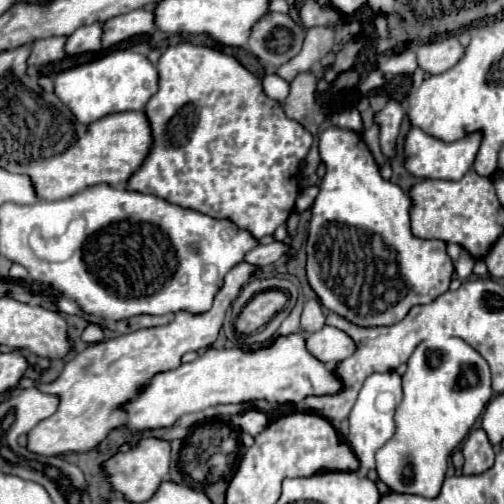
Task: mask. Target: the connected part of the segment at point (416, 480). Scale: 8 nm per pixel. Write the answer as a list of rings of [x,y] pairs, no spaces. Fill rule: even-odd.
[[[441,337],[423,341],[407,361],[407,371],[403,373],[403,401],[395,411],[395,435],[385,443],[375,459],[377,459],[377,475],[379,479],[391,487],[395,493],[421,495],[433,499],[441,491],[441,483],[447,473],[447,461],[453,449],[467,437],[469,429],[477,421],[477,417],[487,407],[493,389],[491,389],[491,373],[485,359],[469,347],[463,339],[457,337]],[[405,467],[411,467],[411,477],[405,477]]]

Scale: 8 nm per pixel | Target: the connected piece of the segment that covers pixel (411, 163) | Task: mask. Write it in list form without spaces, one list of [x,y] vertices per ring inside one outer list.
[[[413,127],[407,135],[405,141],[405,157],[407,157],[407,169],[409,173],[413,173],[415,177],[427,177],[427,179],[451,179],[451,181],[459,181],[471,167],[473,161],[477,157],[481,145],[481,133],[467,133],[465,137],[453,141],[453,143],[445,143],[425,131],[421,131],[419,127]]]

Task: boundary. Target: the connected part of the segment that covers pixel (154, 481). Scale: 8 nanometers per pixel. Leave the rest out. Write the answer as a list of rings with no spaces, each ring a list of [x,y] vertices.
[[[149,437],[149,439],[141,439],[139,445],[135,447],[123,447],[103,467],[109,473],[109,479],[115,491],[119,491],[129,501],[141,503],[141,501],[147,501],[157,491],[161,481],[169,477],[169,457],[171,457],[169,443],[163,439]]]

